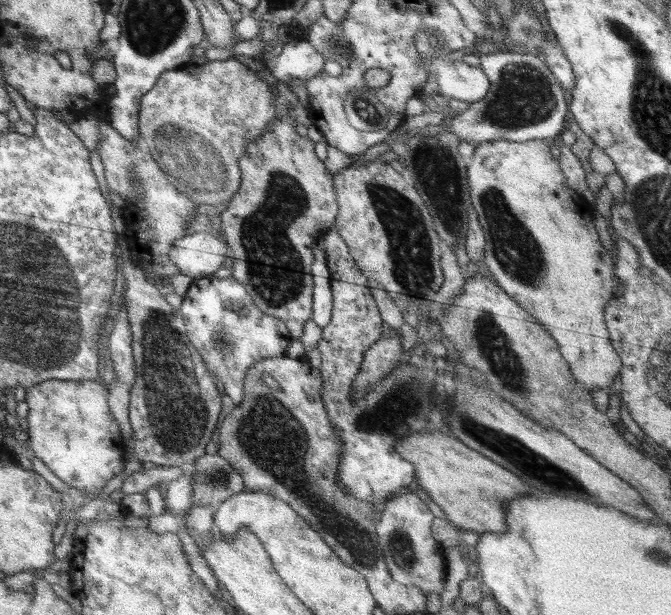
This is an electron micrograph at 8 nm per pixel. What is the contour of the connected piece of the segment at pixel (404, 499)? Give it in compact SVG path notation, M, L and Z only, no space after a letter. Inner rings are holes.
M403 491L385 500L380 513L381 521L375 529L391 577L396 582L418 586L426 595L429 592L442 593L446 580L445 548L432 538L431 524L435 516L426 504L414 491Z

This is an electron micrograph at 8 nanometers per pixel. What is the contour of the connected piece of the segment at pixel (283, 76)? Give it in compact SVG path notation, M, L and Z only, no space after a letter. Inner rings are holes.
M300 37L286 43L282 53L266 64L274 78L290 87L289 82L292 80L300 80L305 85L307 80L323 70L324 61L325 58L315 51L306 37Z

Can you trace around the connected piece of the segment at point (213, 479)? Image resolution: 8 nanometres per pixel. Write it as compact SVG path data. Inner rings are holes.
M219 453L197 458L191 464L192 507L218 509L224 500L241 492L243 478Z

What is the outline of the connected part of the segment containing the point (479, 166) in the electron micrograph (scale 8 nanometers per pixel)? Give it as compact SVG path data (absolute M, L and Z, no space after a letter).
M542 139L480 143L467 167L467 181L471 190L470 200L485 236L483 261L494 280L557 342L570 374L576 382L580 382L588 396L592 397L592 392L600 386L608 388L623 366L605 325L605 308L613 298L615 257L614 253L604 249L598 239L592 221L591 201L567 185L559 161L552 157L550 146Z

